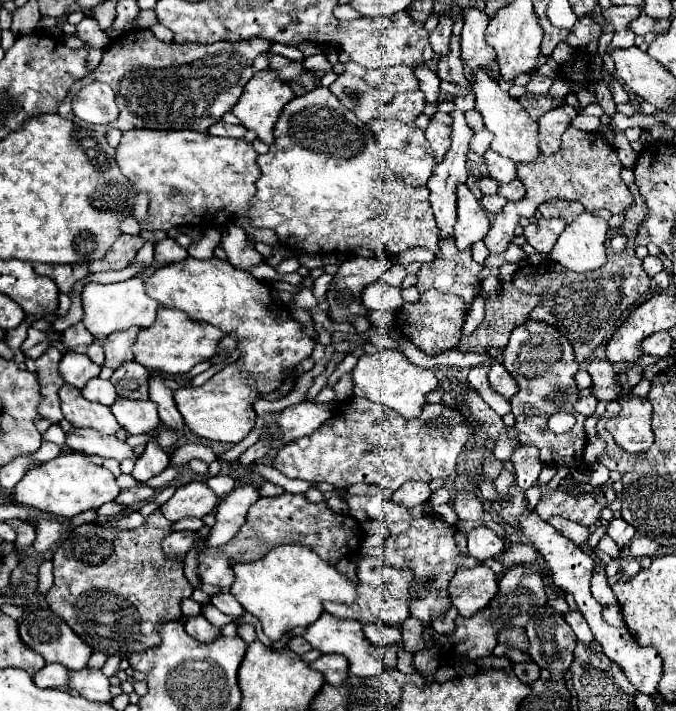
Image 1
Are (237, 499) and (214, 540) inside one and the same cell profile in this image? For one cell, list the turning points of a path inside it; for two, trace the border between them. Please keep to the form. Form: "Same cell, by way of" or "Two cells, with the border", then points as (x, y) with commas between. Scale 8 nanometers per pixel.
Same cell, by way of (230, 526)

